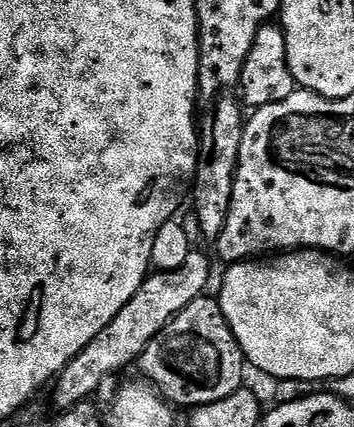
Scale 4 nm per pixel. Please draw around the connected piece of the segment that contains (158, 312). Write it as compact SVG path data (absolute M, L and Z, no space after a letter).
M190 250L187 254L187 262L179 266L179 270L167 270L166 272L154 271L146 276L145 281L135 290L131 302L115 314L113 321L87 346L70 364L61 371L61 375L55 381L57 389L53 392L53 404L57 410L74 408L80 404L92 401L93 395L104 386L105 380L112 378L116 372L121 372L124 368L129 368L138 363L147 350L151 338L159 334L168 326L184 308L191 306L195 298L206 295L209 279L213 276L214 261L205 252Z

